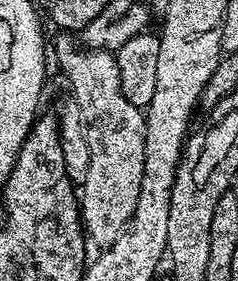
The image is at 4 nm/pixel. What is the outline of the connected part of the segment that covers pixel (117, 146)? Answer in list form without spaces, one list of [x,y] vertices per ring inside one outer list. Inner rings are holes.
[[[58,35],[54,45],[52,41],[52,57],[58,60],[58,65],[62,68],[64,76],[70,80],[69,96],[76,103],[76,107],[80,107],[80,111],[84,115],[84,123],[88,131],[88,151],[90,152],[90,162],[88,163],[88,179],[80,186],[80,212],[82,215],[82,223],[86,230],[86,236],[91,242],[94,241],[98,247],[108,247],[112,243],[116,243],[116,239],[124,230],[126,224],[132,219],[132,213],[136,211],[136,199],[140,199],[140,179],[144,179],[144,143],[146,142],[146,115],[145,112],[136,107],[132,107],[132,103],[128,103],[128,99],[124,99],[124,91],[120,89],[120,67],[118,66],[118,58],[114,53],[106,53],[102,49],[91,49],[83,47],[77,40],[73,41],[73,36]]]

